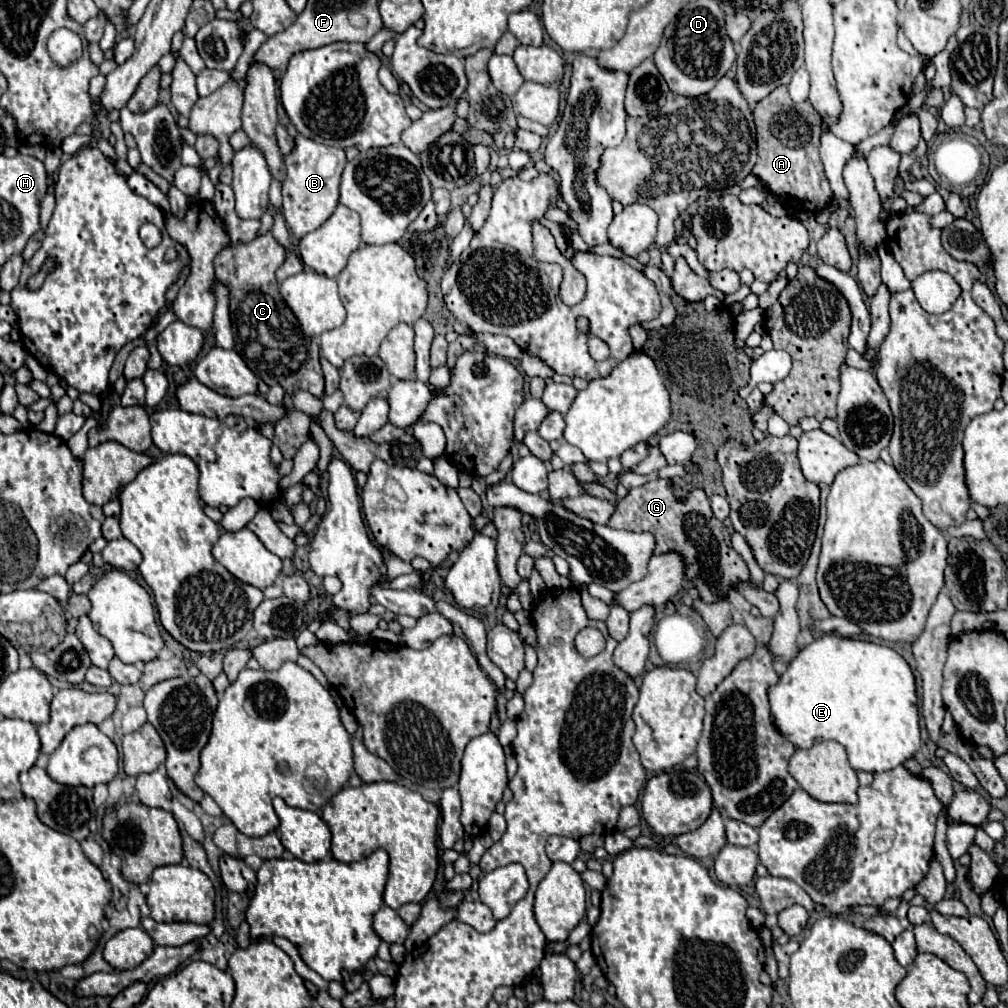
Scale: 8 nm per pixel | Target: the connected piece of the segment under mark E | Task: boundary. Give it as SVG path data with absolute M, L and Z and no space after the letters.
M838 635L814 639L792 659L786 673L780 675L780 681L768 689L768 699L778 731L794 747L810 749L816 741L834 739L846 747L850 765L856 771L882 773L896 769L920 749L914 675L904 657L884 645Z

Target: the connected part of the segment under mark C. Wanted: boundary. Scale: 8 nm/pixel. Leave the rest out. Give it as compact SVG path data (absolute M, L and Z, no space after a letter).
M272 231L256 237L250 243L228 243L214 261L216 267L216 277L230 285L230 319L234 327L234 337L236 337L236 347L234 351L240 353L240 357L246 361L246 365L268 385L282 385L286 393L294 395L296 391L308 391L314 397L322 399L324 397L324 375L318 363L318 353L310 353L310 339L302 333L298 319L290 311L290 307L284 303L278 283L276 283L276 269L284 263L288 249L282 247Z

